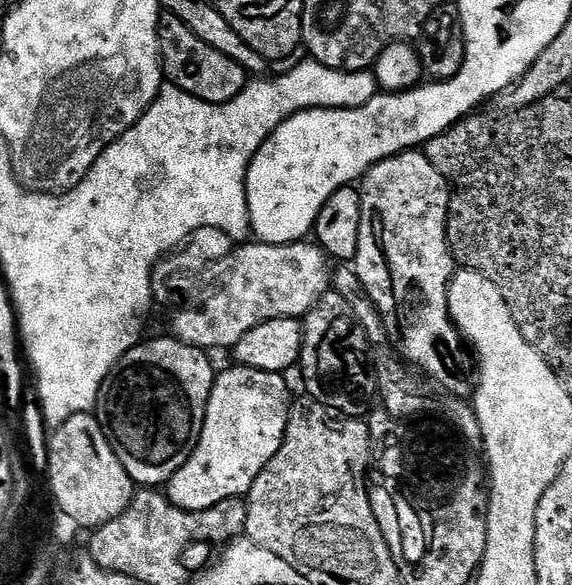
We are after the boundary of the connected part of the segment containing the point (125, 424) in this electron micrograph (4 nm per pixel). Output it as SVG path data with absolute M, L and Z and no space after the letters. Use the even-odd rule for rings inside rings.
M158 361L123 364L113 374L109 389L105 420L120 463L135 486L161 486L194 452L206 422L206 413L198 413L198 405L194 405L194 397L190 397L186 381L182 381L174 369L158 365Z

